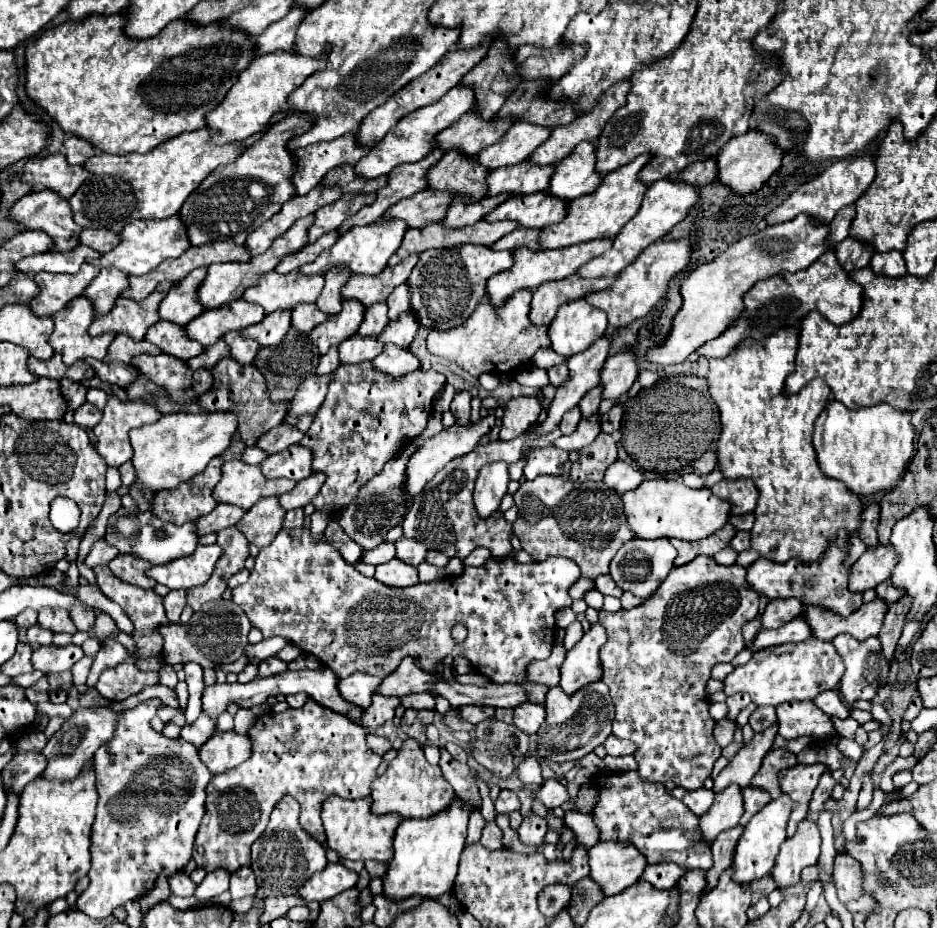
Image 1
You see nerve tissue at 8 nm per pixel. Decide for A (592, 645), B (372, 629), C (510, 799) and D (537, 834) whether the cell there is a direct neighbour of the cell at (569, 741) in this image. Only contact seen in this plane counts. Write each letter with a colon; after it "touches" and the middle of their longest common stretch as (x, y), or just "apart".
A: touches (578, 689)
B: touches (545, 695)
C: apart
D: apart

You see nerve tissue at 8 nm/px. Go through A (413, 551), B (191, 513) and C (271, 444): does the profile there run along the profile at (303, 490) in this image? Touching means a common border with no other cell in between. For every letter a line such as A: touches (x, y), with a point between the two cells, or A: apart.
A: apart
B: apart
C: apart

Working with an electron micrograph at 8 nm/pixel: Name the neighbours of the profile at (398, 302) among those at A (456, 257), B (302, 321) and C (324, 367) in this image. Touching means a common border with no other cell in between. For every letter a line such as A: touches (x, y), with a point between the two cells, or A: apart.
A: touches (408, 294)
B: apart
C: apart

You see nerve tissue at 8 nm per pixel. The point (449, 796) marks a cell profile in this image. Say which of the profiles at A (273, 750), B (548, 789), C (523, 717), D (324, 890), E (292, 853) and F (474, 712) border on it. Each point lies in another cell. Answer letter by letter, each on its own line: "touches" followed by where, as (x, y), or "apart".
A: touches (371, 784)
B: apart
C: apart
D: apart
E: apart
F: apart

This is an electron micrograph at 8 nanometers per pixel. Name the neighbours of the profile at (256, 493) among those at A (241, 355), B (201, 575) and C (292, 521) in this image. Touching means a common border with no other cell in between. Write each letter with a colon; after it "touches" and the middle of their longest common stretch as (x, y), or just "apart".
A: apart
B: apart
C: apart

